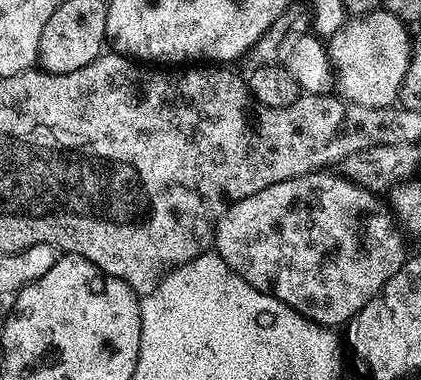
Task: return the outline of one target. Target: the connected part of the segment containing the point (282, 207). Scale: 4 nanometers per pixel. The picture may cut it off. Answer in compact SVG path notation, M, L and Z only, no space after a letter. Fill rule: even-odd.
M315 172L296 176L292 180L284 180L280 184L260 188L260 192L256 192L256 196L248 196L236 204L232 204L226 209L222 219L218 221L218 226L214 230L212 246L216 253L226 261L228 268L232 268L232 272L236 272L248 284L252 284L252 288L272 295L276 300L288 304L296 312L300 312L306 318L311 318L314 322L319 322L322 326L339 328L338 326L345 327L350 319L356 317L368 304L368 300L381 295L382 285L388 279L393 278L394 273L404 265L404 253L402 254L402 240L394 232L396 228L391 213L384 209L384 206L382 210L381 204L378 203L379 195L375 191L364 189L363 186L352 184L337 173L334 173L335 175L328 173L332 172Z

